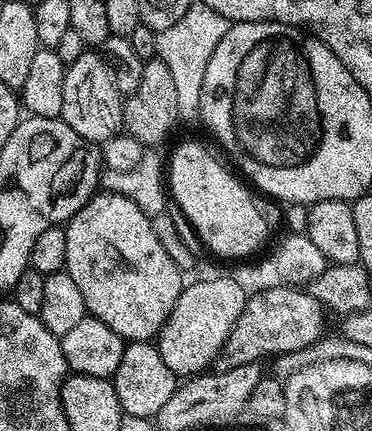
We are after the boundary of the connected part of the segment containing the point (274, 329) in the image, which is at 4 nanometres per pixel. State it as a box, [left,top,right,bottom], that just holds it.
[213,286,326,371]

